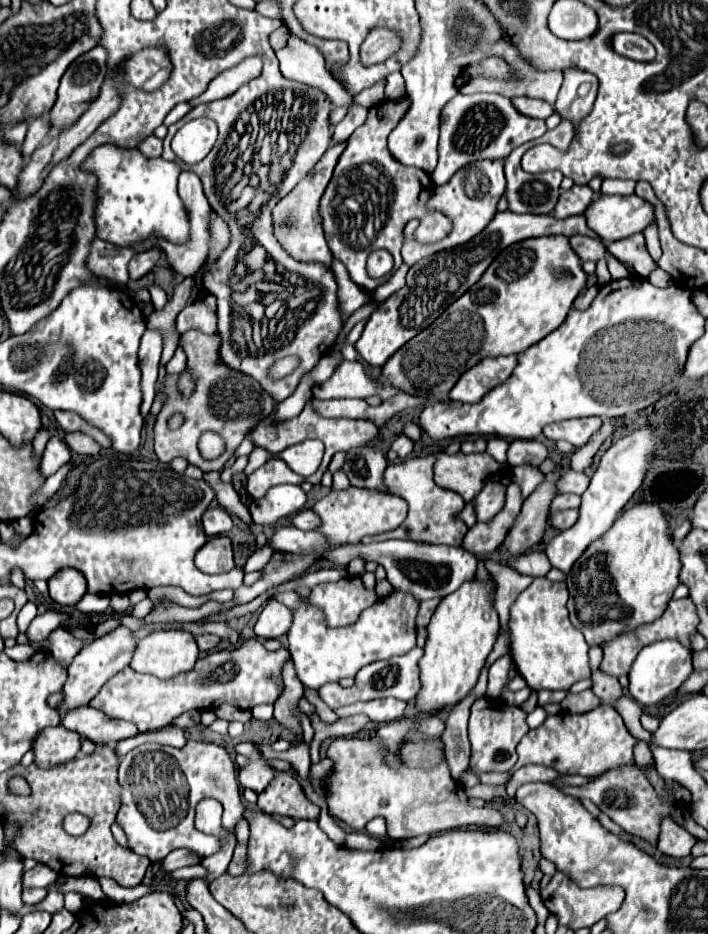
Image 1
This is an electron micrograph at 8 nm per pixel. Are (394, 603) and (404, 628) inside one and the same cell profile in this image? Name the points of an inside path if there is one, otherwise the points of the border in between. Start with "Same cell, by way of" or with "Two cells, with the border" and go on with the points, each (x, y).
Same cell, by way of (395, 616)

